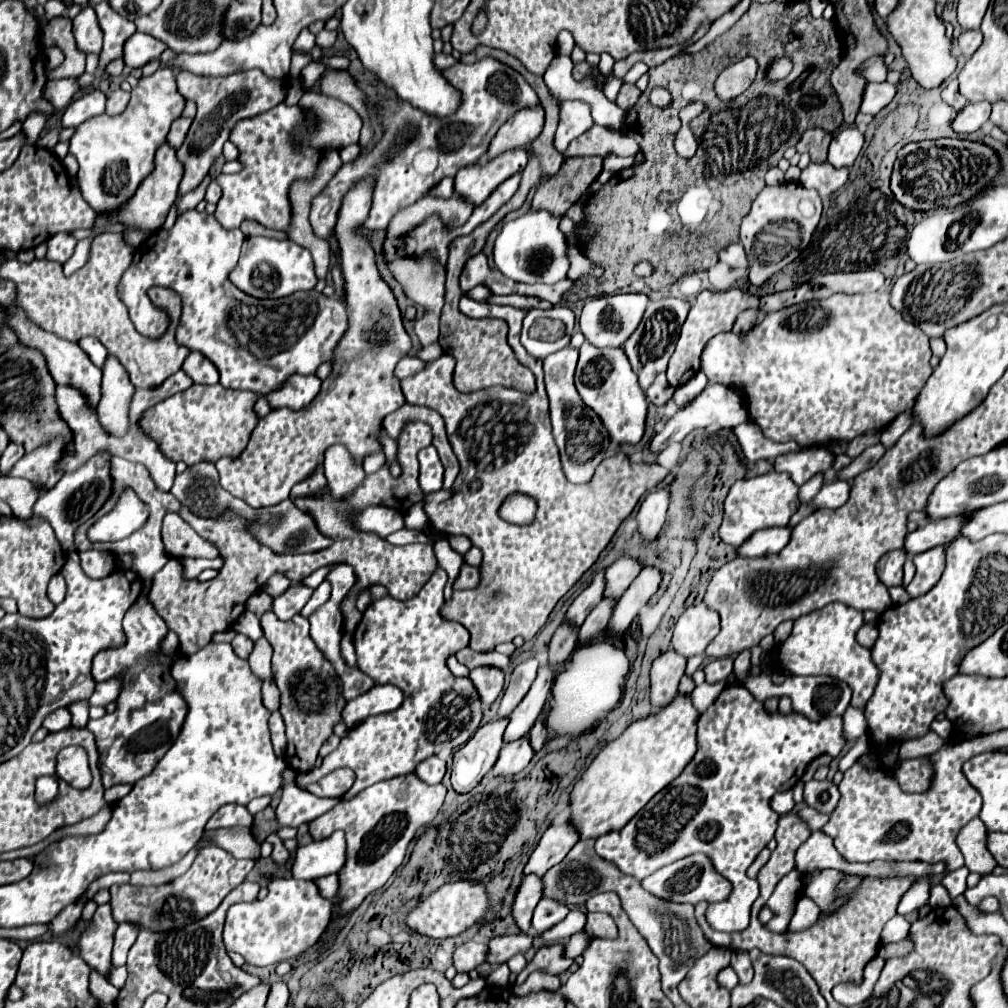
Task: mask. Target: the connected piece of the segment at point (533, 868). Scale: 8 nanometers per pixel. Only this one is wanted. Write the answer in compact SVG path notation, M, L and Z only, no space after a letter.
M565 822L563 826L549 826L549 830L541 836L535 852L527 860L523 874L537 874L543 876L551 866L559 864L567 852L577 844L579 834L577 830Z

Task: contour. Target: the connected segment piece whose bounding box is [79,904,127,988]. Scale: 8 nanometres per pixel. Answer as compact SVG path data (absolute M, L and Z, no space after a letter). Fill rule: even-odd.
M99 906L89 928L79 940L79 956L95 970L99 970L103 976L109 978L109 982L115 988L121 988L127 978L125 966L111 968L111 948L113 948L113 934L117 930L117 924L111 916L111 906Z

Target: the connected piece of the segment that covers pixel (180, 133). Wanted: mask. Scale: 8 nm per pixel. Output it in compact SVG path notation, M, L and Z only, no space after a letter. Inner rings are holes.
M179 118L175 120L175 124L171 126L171 132L167 136L167 144L171 144L171 148L179 148L187 136L187 130L191 126L191 118Z

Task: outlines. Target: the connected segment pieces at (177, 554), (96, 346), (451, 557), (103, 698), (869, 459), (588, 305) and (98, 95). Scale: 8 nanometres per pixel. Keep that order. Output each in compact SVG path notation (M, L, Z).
M167 514L163 518L163 546L171 558L217 558L219 552L213 544L203 540L191 526L187 526L179 514Z
M83 338L81 342L79 342L79 346L89 354L89 358L91 358L91 362L95 364L95 366L105 366L105 360L107 360L107 356L109 356L109 352L103 348L103 344L99 342L99 340L95 340L95 338Z
M437 538L435 544L433 544L433 548L435 548L435 556L437 556L437 560L439 560L439 566L441 566L441 568L447 572L447 576L449 576L449 582L447 582L447 586L445 586L445 598L451 600L451 582L453 582L453 580L457 578L457 574L459 574L459 568L461 568L461 564L463 564L463 556L457 554L457 552L449 546L447 538Z
M115 676L111 680L105 680L105 682L97 682L95 686L95 692L93 696L89 698L91 706L107 706L109 702L113 702L119 692L123 688L123 676Z
M875 444L871 448L867 448L865 452L861 452L857 458L853 458L853 462L849 466L845 466L843 470L837 472L839 480L853 480L855 476L859 476L861 472L869 470L881 456L885 454L885 448L881 444Z
M637 292L603 296L603 298L589 298L585 302L581 318L579 318L581 332L597 348L621 348L623 342L631 336L631 332L635 332L635 328L639 326L639 320L643 318L643 312L647 310L649 302L651 300L647 294L637 294Z
M93 90L77 100L73 100L67 110L63 112L63 118L61 118L61 126L65 128L75 128L79 126L81 122L85 122L87 118L91 116L97 116L97 114L103 114L105 112L105 102L107 102L107 96L101 92L101 90Z

